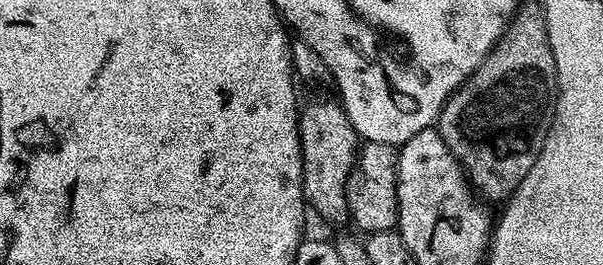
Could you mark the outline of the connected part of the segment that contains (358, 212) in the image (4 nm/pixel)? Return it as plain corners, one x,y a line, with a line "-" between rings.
363,142
358,148
354,168
346,178
346,209
349,222
355,223
362,233
388,231
398,221
398,151
389,143

